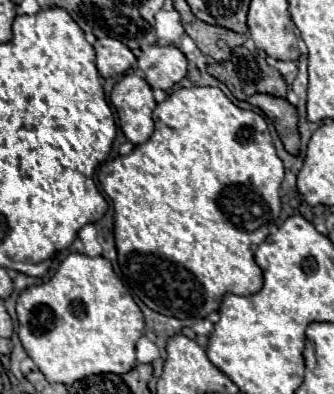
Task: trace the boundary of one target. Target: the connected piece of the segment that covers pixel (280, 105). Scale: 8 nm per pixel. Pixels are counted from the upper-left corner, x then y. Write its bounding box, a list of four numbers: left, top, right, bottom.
[247,95,301,155]

